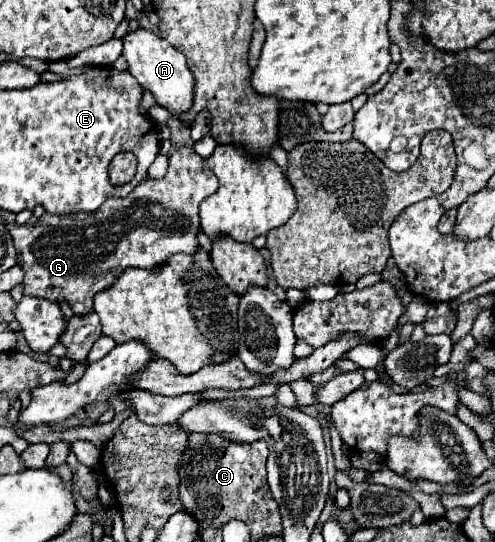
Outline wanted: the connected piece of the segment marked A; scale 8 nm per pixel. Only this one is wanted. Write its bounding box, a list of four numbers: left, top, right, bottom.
[124,29,194,119]

